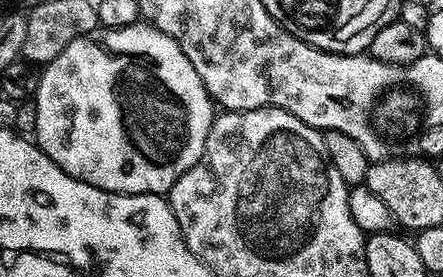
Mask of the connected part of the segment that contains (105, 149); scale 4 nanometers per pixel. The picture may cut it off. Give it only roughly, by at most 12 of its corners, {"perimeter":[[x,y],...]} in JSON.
{"perimeter":[[143,20],[39,75],[34,141],[111,194],[164,196],[214,103]]}

